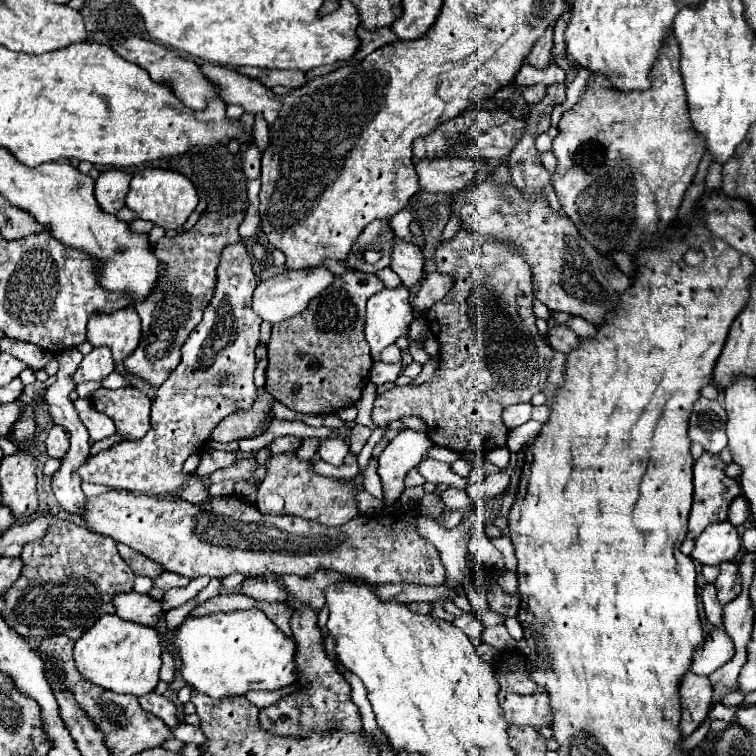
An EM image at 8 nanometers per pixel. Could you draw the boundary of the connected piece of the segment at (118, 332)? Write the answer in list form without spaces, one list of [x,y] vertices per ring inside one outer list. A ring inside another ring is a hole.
[[[134,307],[116,313],[94,313],[86,327],[88,341],[94,347],[110,347],[116,363],[122,363],[140,343],[140,317]]]

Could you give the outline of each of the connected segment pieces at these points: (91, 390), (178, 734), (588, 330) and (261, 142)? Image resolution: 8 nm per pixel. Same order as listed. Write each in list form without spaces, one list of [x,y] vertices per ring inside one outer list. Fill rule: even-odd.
[[[89,381],[76,386],[80,398],[90,400],[90,397],[102,386],[101,382]]]
[[[180,723],[174,729],[170,727],[170,731],[172,731],[172,737],[182,741],[182,743],[196,743],[196,745],[200,745],[200,743],[206,741],[206,737],[202,735],[200,727],[192,727],[192,725],[186,725],[186,723]]]
[[[572,315],[572,317],[566,321],[566,327],[570,327],[578,337],[588,337],[588,335],[592,335],[592,331],[594,331],[594,325],[592,325],[592,323],[588,323],[586,319],[576,317],[576,315]]]
[[[261,114],[255,116],[253,135],[256,145],[261,149],[263,154],[270,144],[270,132],[268,124]]]

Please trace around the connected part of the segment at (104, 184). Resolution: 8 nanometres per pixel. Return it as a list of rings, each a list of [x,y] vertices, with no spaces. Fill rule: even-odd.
[[[122,169],[102,171],[96,179],[94,197],[104,213],[116,213],[124,207],[124,197],[128,193],[128,183],[132,175]]]

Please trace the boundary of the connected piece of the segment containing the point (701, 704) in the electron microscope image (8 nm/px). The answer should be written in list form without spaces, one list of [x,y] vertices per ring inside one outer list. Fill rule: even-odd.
[[[692,671],[682,675],[678,685],[682,715],[680,715],[680,731],[682,735],[690,735],[708,715],[712,703],[712,687],[708,677],[698,677]]]

